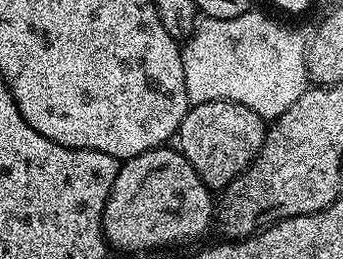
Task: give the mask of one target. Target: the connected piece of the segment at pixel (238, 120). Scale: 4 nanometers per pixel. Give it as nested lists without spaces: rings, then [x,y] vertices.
[[[225,100],[207,101],[190,107],[180,124],[177,146],[191,168],[199,172],[199,180],[210,191],[220,192],[253,163],[262,148],[266,129],[266,121],[249,106]]]

